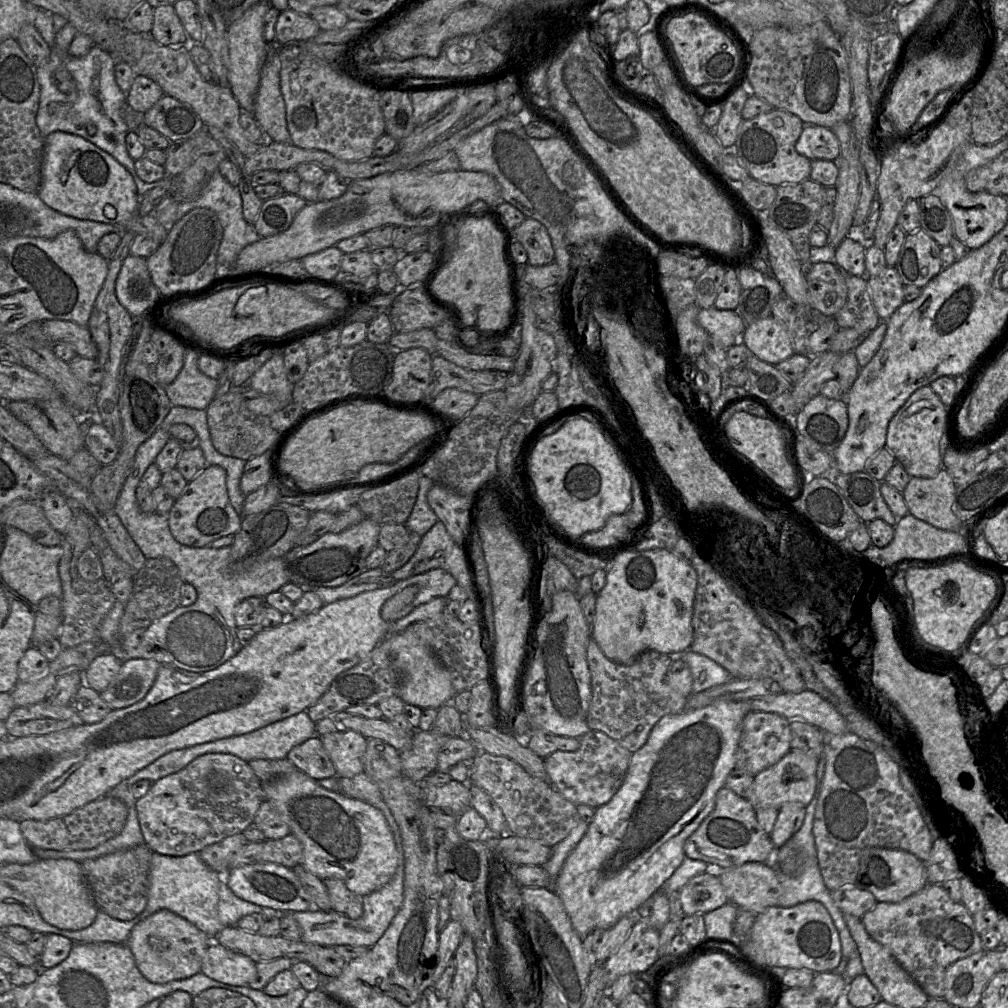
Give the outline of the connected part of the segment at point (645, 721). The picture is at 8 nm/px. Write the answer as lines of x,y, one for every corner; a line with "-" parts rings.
590,638
587,662
592,686
587,712
588,726
590,730
601,731
618,741
631,753
646,743
650,731
660,718
685,710
688,697
674,690
667,682
667,672
672,663
668,654
649,650
643,652
634,663
623,665
608,659
595,640

